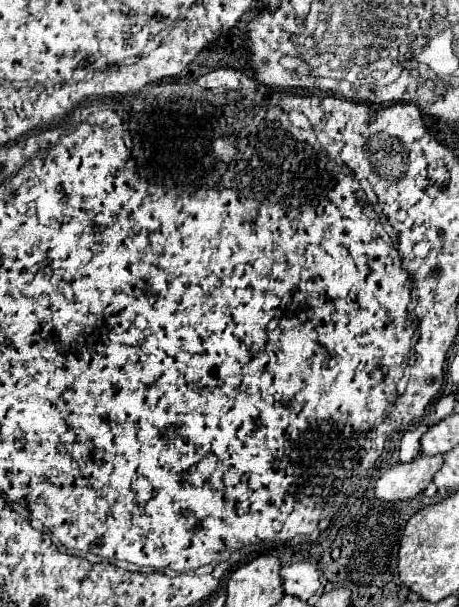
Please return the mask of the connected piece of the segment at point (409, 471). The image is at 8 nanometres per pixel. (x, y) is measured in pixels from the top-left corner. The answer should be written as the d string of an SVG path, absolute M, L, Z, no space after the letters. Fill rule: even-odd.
M443 455L417 457L411 463L397 463L385 471L385 475L375 483L375 497L385 503L409 501L417 497L441 469Z

